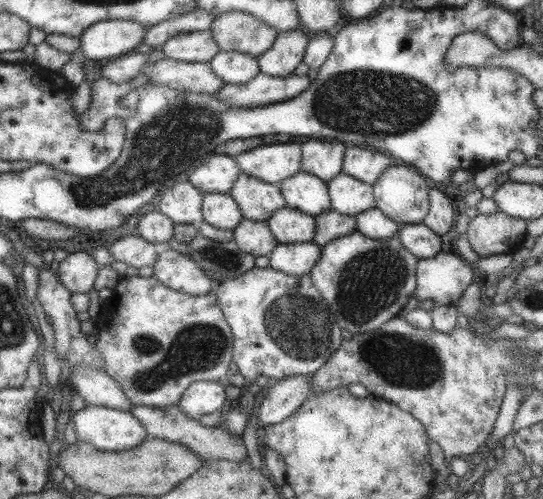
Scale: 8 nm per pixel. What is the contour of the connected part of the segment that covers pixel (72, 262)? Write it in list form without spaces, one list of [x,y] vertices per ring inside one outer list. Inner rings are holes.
[[[78,251],[67,253],[59,262],[57,275],[60,284],[71,294],[88,293],[99,269],[92,255]]]

